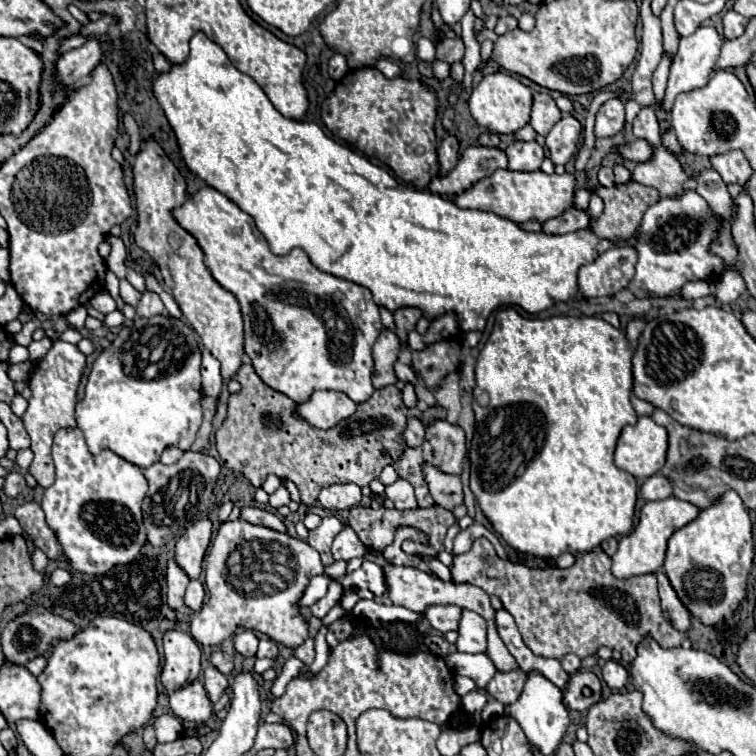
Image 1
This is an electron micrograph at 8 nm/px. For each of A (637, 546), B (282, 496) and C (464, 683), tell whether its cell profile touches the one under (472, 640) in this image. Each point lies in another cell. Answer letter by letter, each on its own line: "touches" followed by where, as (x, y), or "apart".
A: apart
B: apart
C: apart

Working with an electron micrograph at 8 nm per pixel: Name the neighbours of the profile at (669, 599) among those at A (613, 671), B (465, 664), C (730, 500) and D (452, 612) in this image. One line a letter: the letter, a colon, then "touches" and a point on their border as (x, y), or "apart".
A: apart
B: apart
C: touches (676, 593)
D: apart

